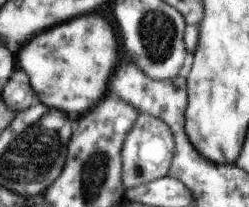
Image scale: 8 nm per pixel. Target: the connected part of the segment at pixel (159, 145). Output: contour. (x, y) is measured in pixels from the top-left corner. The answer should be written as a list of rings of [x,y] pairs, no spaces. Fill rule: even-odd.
[[[140,113],[121,149],[123,186],[128,190],[166,177],[173,157],[174,140],[168,126],[158,118]]]

